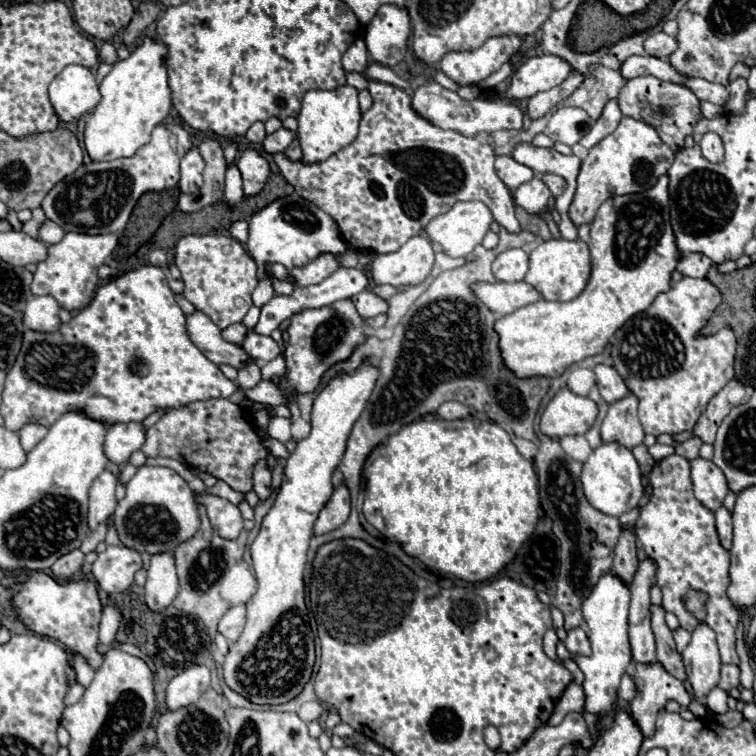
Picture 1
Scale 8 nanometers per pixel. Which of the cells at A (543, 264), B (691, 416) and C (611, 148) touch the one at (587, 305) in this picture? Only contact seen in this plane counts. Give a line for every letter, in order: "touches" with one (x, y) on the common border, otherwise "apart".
A: touches (585, 284)
B: touches (639, 312)
C: touches (624, 195)

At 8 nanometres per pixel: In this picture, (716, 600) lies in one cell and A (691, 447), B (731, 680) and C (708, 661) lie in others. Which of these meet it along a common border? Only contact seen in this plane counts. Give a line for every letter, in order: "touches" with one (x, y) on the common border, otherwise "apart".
A: touches (682, 456)
B: touches (729, 663)
C: touches (715, 637)

